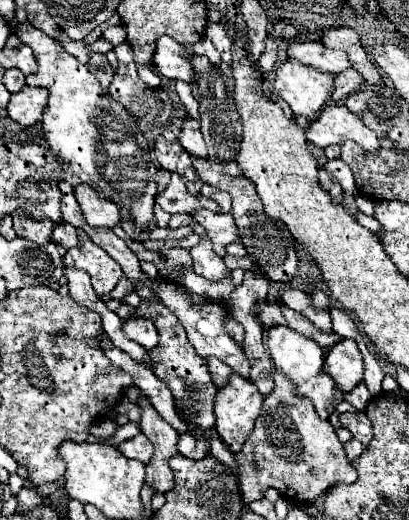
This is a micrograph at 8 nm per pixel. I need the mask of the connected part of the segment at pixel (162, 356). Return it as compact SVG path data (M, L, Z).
M158 299L150 301L150 311L148 311L150 319L154 321L158 335L160 335L160 343L158 347L150 349L150 355L154 355L154 373L156 377L160 377L162 381L166 381L170 385L170 391L174 395L176 407L180 411L182 417L186 417L186 421L204 427L204 429L212 429L216 423L214 417L214 395L216 395L216 387L210 379L208 367L204 363L204 359L196 353L196 349L190 345L184 327L178 323L178 319L174 319L174 315L170 315L170 311L166 311L166 307L162 307L162 303L158 303Z

